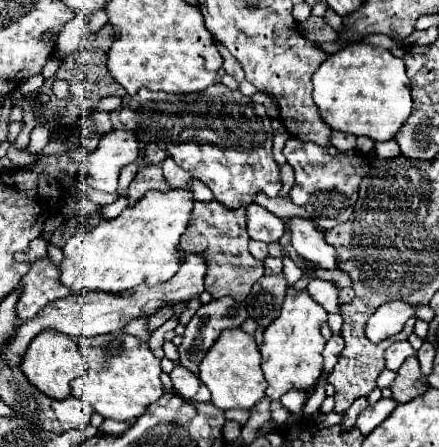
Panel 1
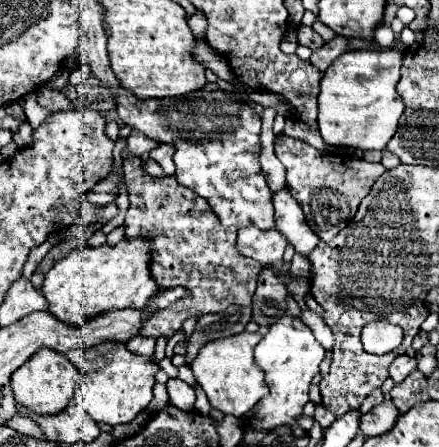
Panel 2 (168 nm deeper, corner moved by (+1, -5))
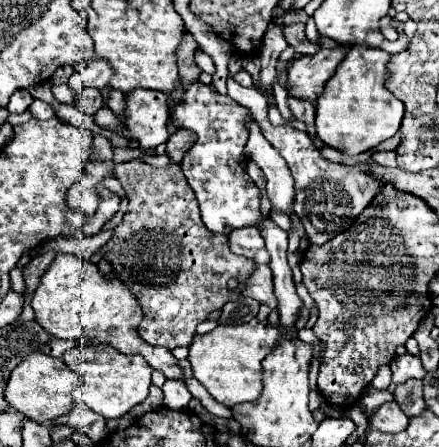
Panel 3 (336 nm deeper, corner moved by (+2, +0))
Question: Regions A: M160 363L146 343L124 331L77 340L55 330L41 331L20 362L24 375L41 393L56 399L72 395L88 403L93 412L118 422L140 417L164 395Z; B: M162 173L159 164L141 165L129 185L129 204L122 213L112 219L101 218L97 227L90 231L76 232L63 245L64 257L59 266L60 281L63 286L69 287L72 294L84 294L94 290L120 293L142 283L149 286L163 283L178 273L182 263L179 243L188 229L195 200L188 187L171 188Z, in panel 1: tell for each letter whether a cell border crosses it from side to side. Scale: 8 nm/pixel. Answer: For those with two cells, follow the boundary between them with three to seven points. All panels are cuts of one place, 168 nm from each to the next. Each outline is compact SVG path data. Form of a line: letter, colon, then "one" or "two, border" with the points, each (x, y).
A: two, border (77, 340), (79, 352), (86, 363), (86, 370), (69, 384), (71, 394)
B: two, border (171, 188), (163, 191), (156, 188), (148, 189), (129, 204)

